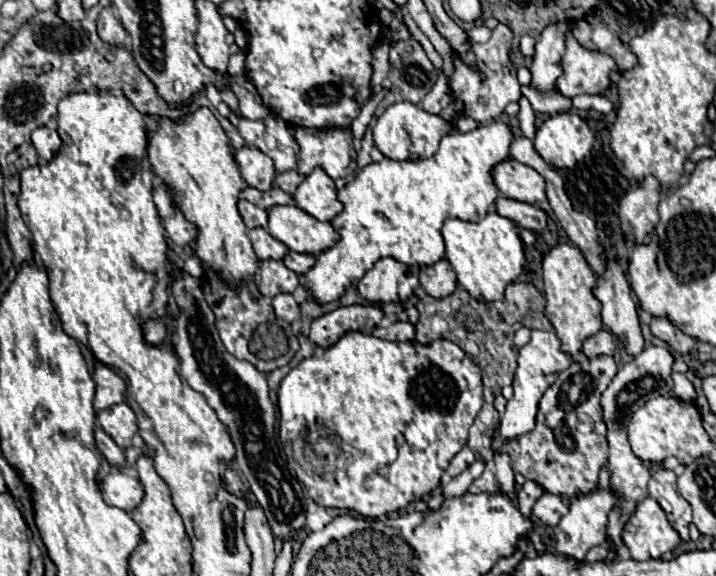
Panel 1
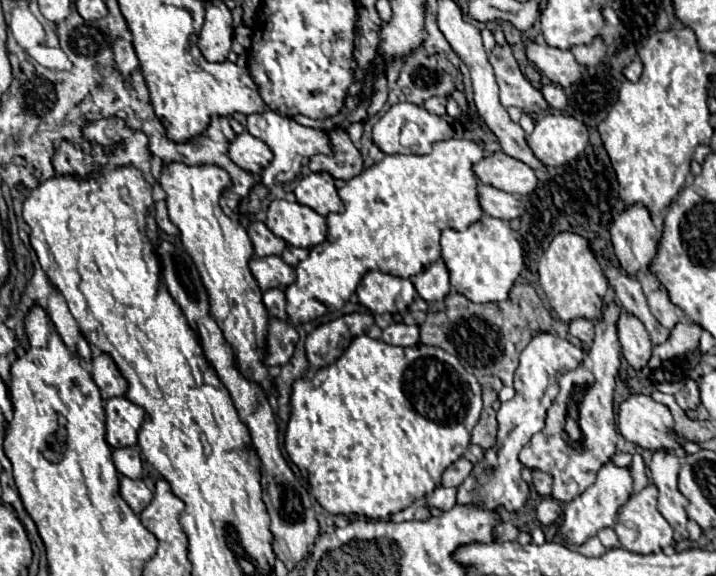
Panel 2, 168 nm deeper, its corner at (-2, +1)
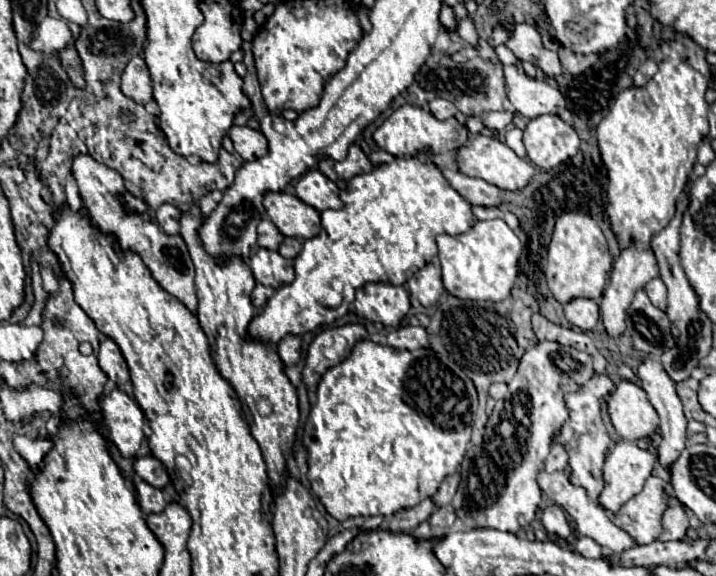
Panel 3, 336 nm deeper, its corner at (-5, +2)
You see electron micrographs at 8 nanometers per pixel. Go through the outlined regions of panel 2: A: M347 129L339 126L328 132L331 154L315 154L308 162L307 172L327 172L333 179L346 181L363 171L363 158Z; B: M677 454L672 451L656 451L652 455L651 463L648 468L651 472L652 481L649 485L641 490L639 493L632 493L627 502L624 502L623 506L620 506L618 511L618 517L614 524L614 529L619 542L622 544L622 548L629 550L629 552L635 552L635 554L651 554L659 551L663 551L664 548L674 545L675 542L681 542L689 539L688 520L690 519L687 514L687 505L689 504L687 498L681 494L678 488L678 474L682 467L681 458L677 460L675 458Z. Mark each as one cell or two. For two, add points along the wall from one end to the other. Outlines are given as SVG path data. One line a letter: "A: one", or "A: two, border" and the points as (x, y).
A: one
B: two, border (651, 481), (657, 490), (656, 508), (670, 526), (675, 541)

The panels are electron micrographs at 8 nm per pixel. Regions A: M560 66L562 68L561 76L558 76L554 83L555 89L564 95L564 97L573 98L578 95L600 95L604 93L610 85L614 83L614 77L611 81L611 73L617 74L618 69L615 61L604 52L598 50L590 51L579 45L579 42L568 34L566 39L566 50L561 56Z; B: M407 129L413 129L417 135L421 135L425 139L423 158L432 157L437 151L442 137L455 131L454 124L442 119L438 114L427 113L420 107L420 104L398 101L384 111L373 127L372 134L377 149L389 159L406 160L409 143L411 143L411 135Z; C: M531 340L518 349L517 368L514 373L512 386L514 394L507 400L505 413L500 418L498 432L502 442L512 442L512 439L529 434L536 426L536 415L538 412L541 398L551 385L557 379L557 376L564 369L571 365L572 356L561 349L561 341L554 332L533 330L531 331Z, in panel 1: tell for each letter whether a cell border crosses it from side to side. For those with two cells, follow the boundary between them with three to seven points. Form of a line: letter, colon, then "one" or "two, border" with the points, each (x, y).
A: one
B: one
C: one

